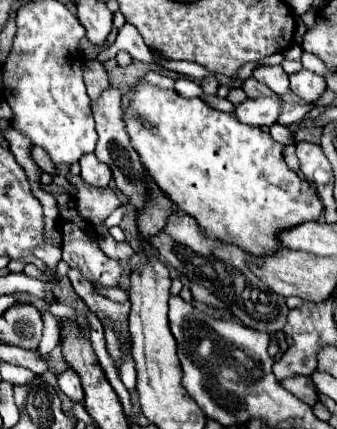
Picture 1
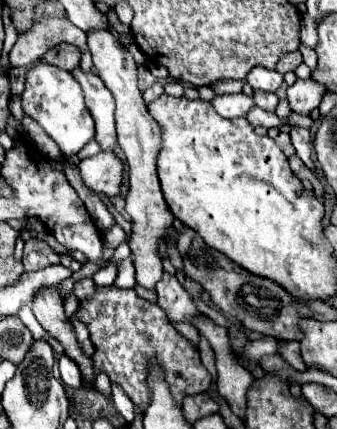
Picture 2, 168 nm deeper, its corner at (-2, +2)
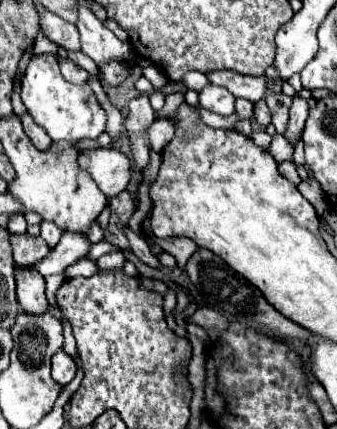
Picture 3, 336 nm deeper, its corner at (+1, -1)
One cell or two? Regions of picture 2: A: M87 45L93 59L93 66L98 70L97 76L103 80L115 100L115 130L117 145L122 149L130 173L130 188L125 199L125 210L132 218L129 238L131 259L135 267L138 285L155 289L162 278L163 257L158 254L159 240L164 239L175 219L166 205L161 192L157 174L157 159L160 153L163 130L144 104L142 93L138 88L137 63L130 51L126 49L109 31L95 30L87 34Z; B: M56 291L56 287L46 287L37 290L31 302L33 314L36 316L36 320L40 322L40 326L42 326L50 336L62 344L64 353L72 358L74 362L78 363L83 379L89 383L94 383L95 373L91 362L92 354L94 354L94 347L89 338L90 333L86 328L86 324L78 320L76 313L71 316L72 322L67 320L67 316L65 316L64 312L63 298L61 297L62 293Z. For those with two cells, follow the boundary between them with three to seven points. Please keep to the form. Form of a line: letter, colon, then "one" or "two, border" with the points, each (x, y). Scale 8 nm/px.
A: one
B: two, border (71, 322), (76, 342), (80, 349), (90, 358)

